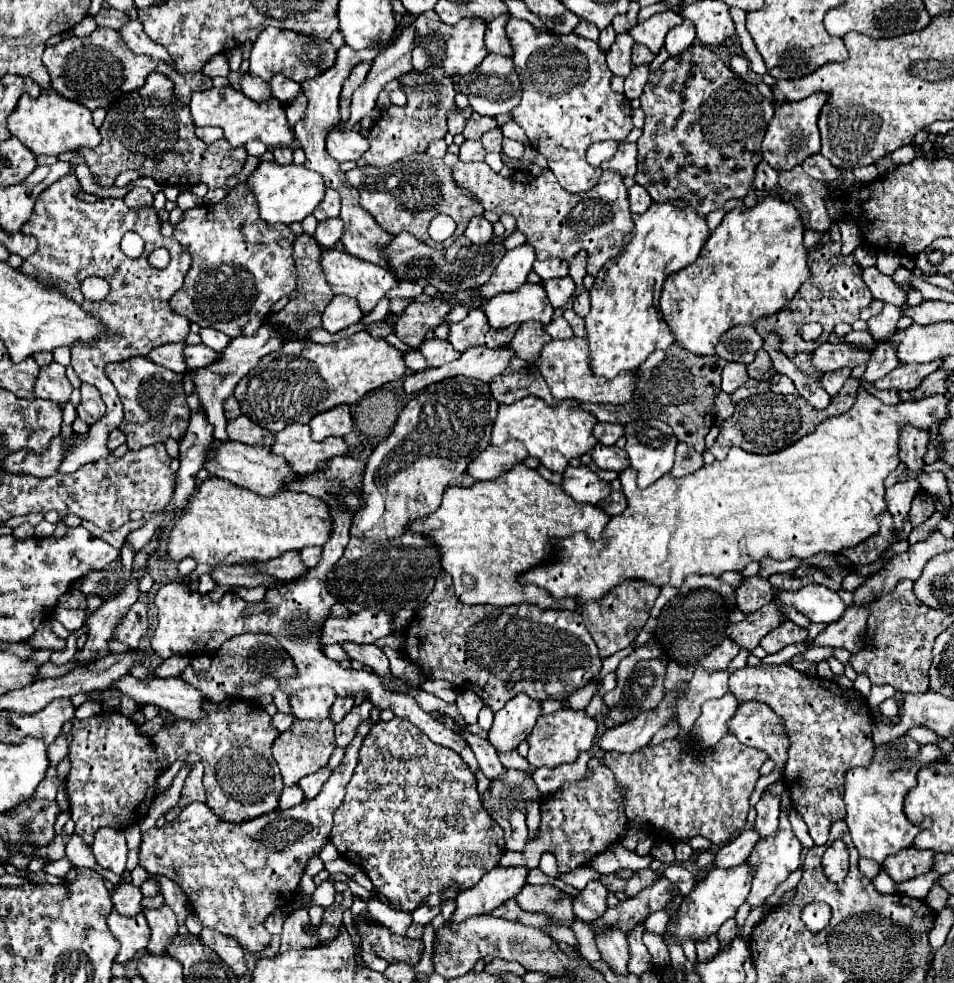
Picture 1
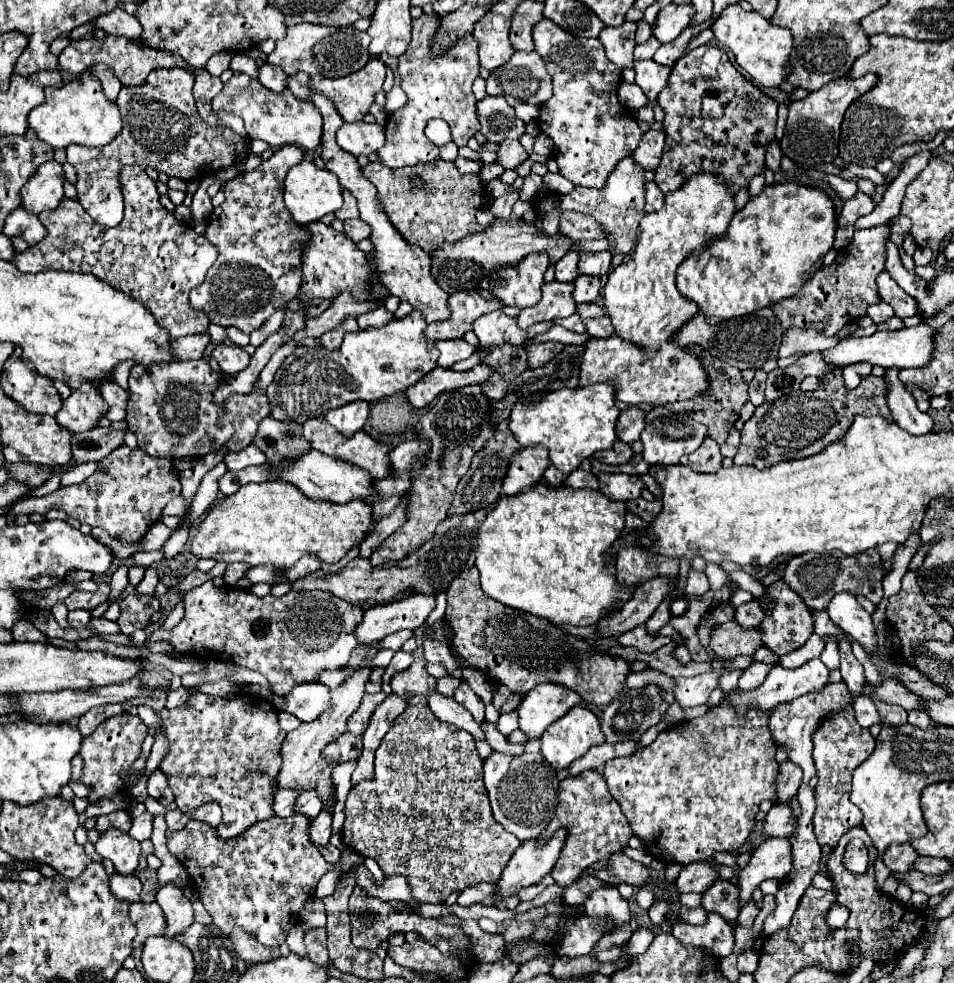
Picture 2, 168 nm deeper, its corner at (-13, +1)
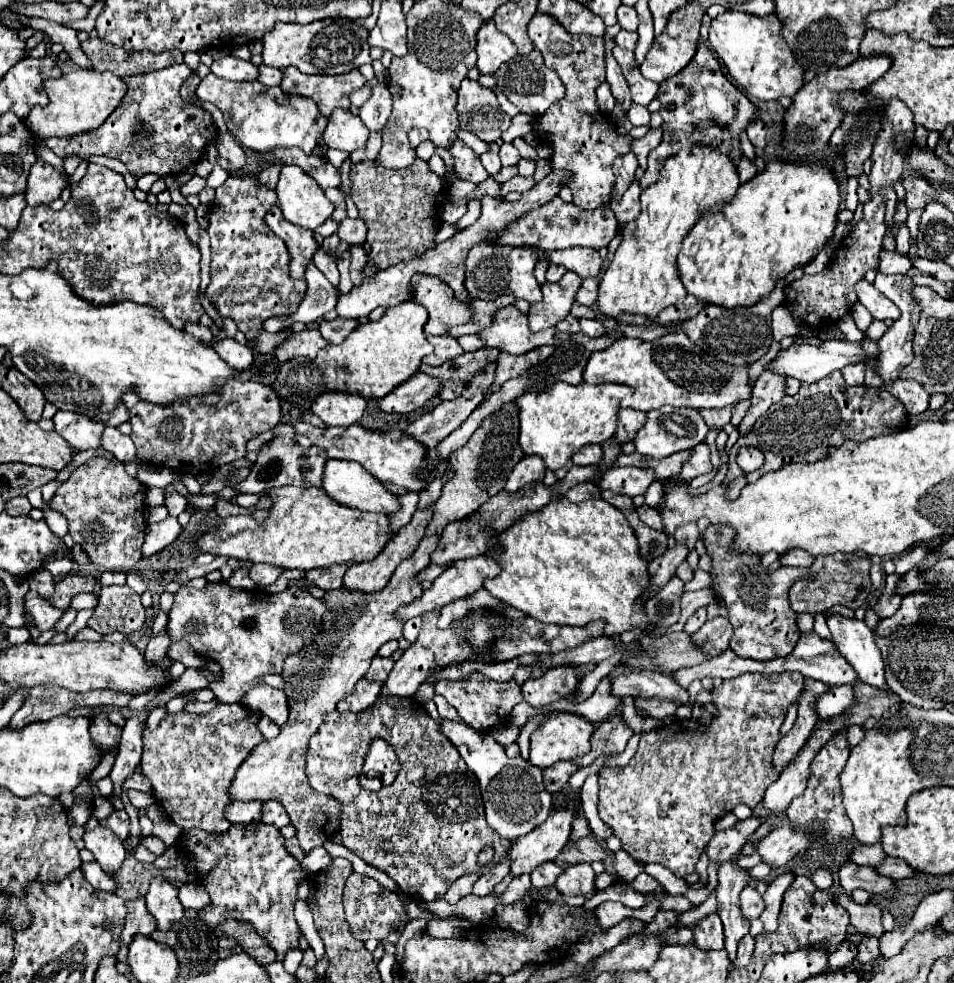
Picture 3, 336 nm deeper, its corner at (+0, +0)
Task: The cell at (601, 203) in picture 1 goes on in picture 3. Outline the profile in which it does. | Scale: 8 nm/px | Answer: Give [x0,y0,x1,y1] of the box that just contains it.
[613,151,637,199]

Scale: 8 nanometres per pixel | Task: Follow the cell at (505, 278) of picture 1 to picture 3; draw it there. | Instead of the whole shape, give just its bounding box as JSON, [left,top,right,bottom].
[465,243,543,303]

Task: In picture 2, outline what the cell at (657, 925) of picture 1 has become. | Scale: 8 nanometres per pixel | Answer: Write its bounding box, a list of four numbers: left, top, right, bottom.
[672,914,732,958]

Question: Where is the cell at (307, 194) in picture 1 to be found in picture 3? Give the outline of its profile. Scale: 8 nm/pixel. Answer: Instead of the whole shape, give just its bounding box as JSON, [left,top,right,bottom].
[277,165,335,231]

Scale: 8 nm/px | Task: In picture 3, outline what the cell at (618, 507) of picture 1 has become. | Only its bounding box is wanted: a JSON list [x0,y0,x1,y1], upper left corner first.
[637,505,663,531]

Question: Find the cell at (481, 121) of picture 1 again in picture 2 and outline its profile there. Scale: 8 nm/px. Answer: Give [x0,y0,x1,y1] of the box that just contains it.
[476,96,524,140]

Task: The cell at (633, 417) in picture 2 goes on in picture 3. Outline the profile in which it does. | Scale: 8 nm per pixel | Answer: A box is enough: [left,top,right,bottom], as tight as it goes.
[615,409,645,443]

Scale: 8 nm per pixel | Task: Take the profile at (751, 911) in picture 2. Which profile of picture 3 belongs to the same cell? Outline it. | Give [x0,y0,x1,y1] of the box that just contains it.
[741,887,763,919]

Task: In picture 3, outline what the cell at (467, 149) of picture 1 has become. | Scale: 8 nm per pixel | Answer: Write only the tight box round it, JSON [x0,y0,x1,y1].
[499,143,521,167]

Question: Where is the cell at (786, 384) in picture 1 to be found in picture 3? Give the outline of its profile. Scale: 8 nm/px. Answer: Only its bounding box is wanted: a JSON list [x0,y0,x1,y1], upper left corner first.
[773,305,799,341]

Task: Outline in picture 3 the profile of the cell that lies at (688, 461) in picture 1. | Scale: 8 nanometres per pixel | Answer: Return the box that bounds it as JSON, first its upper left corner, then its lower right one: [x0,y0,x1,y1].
[681,443,713,481]

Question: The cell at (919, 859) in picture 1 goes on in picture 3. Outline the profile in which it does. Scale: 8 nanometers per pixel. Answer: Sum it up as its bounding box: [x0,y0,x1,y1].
[847,843,885,867]

